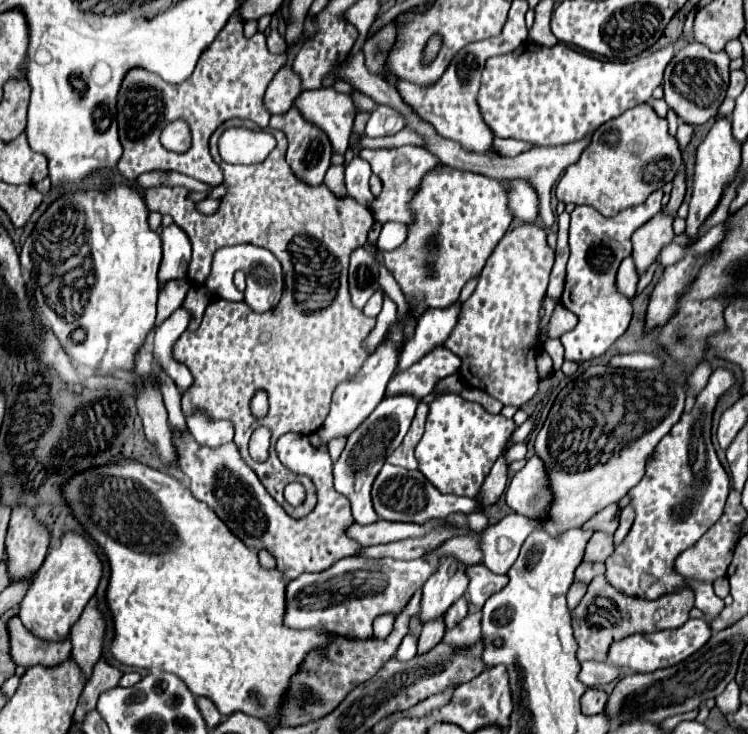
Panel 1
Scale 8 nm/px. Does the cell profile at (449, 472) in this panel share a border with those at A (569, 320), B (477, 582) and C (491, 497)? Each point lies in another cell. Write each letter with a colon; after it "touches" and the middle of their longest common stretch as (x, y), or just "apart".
A: apart
B: apart
C: touches (487, 474)

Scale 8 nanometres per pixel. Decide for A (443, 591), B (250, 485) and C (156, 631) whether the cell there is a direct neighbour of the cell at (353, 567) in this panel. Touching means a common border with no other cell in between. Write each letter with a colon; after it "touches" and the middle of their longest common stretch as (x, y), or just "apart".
A: touches (431, 575)
B: touches (322, 570)
C: touches (296, 628)

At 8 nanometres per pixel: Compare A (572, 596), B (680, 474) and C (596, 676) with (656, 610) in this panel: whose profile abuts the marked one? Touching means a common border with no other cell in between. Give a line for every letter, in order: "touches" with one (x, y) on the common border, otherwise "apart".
A: touches (581, 599)
B: touches (639, 595)
C: touches (593, 660)

